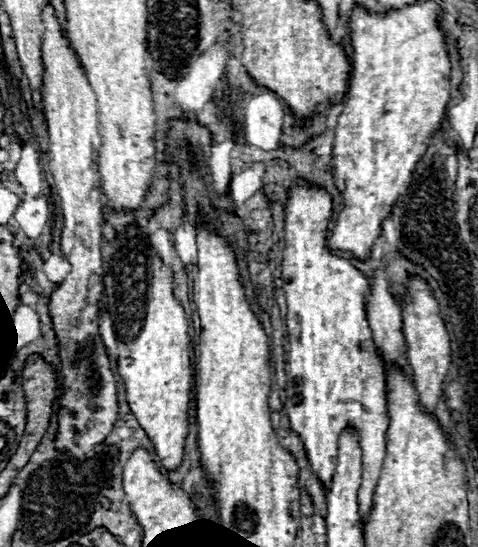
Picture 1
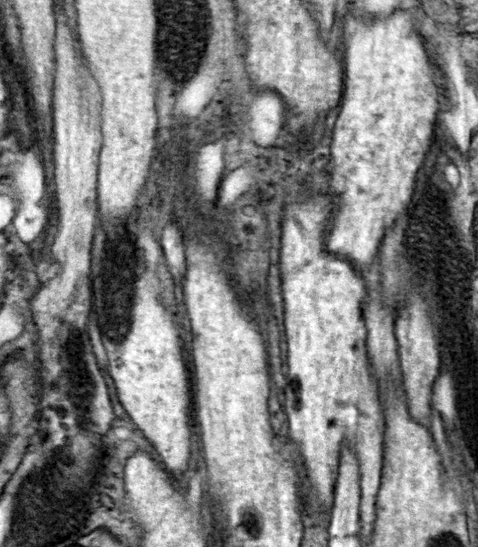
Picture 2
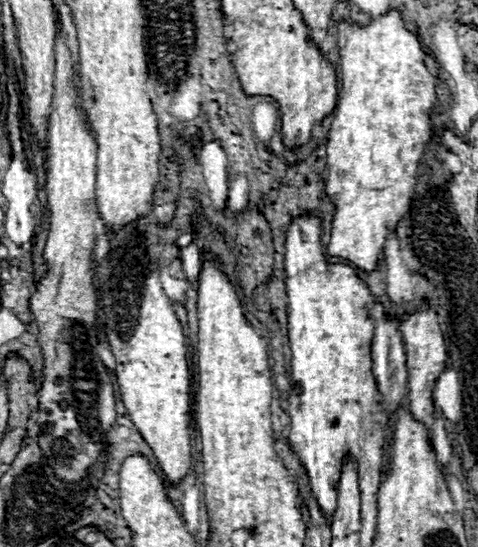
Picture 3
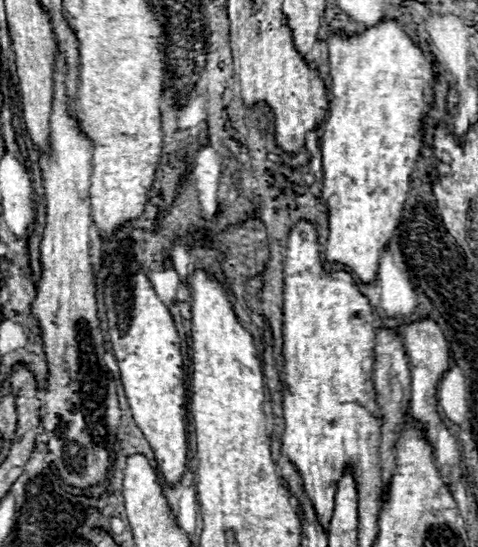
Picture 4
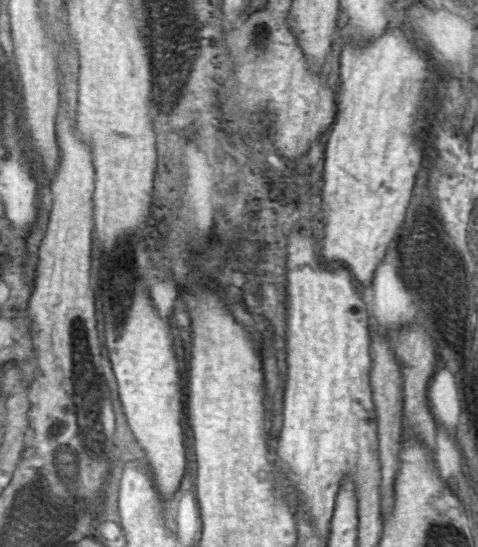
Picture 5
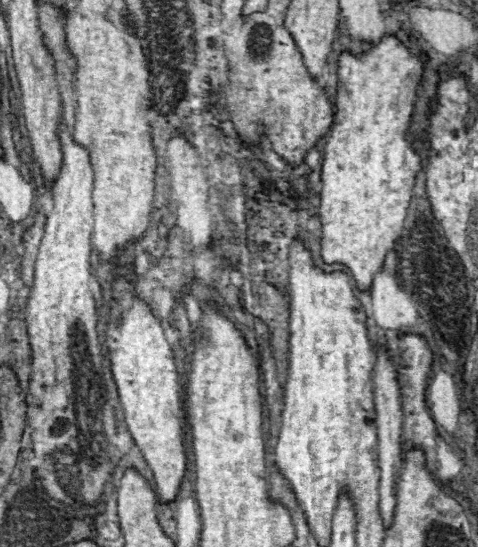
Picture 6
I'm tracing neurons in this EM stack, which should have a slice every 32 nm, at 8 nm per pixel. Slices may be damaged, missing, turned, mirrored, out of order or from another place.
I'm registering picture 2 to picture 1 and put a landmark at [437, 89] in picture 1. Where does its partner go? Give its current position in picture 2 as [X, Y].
[425, 95]

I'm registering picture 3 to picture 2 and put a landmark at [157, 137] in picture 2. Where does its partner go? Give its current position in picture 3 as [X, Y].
[159, 134]

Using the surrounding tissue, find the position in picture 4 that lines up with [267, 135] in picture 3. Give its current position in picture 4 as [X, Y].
[265, 135]

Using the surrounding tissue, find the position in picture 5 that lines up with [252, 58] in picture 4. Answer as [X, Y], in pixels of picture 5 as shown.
[254, 57]

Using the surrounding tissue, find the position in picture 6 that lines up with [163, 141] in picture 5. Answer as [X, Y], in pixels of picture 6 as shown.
[163, 141]

